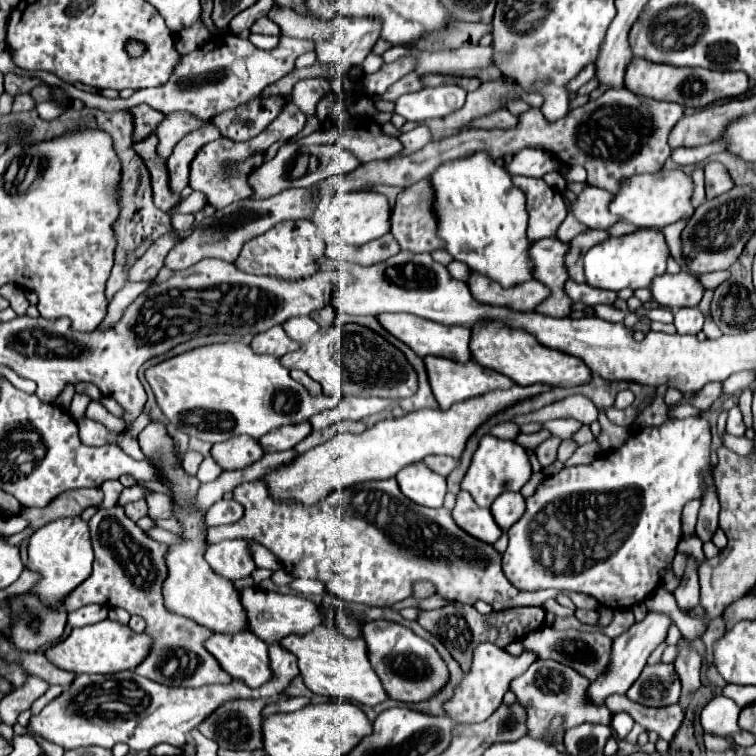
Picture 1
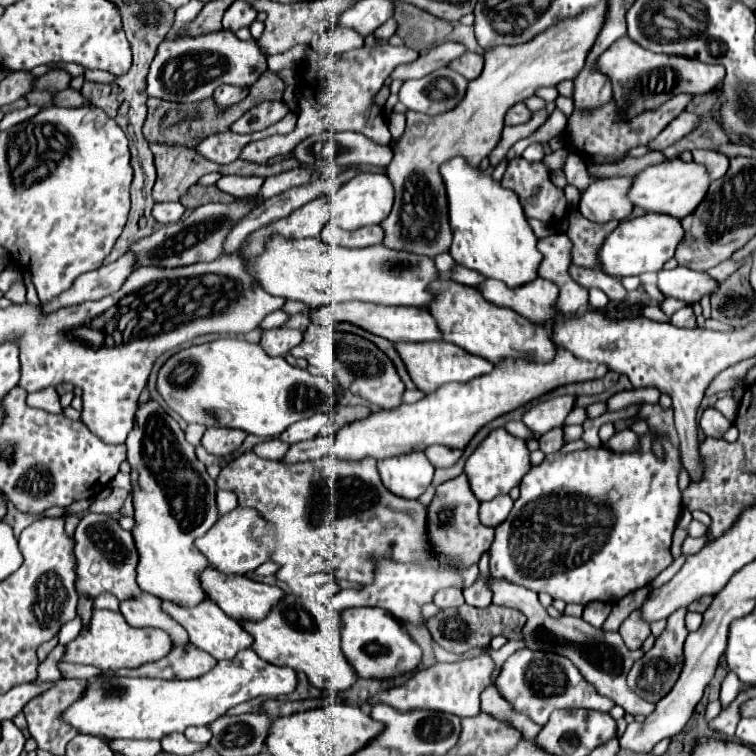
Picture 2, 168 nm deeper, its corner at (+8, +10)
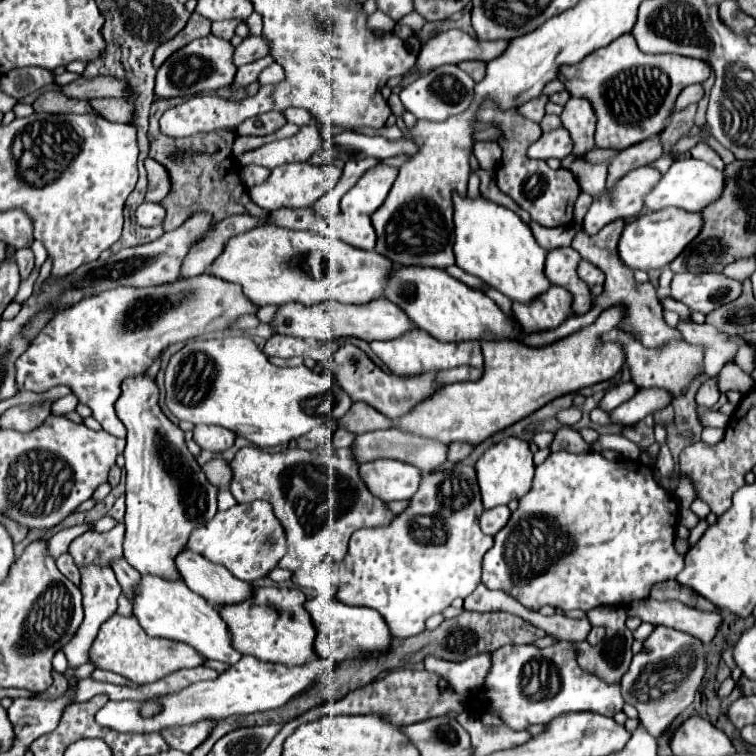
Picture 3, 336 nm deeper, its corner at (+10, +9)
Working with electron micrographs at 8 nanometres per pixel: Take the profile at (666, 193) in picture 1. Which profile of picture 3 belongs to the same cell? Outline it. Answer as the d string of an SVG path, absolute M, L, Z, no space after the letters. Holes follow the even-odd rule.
M681 157L677 159L671 169L663 175L659 185L645 197L645 207L651 211L661 211L665 207L679 207L685 211L701 211L709 201L715 201L721 195L721 189L725 189L725 173L715 169L713 165L693 159L693 157Z

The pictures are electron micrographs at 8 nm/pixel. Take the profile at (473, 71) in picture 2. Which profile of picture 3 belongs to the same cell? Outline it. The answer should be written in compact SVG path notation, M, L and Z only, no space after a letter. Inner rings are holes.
M463 61L463 63L459 63L459 67L461 67L467 75L471 75L471 79L473 79L475 83L479 83L479 81L485 77L485 71L487 71L487 63L485 63L485 61Z

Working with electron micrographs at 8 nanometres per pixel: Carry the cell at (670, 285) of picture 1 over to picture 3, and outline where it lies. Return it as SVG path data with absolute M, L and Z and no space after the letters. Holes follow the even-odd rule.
M679 273L671 283L671 297L703 315L735 301L739 295L741 281L729 279L723 273Z

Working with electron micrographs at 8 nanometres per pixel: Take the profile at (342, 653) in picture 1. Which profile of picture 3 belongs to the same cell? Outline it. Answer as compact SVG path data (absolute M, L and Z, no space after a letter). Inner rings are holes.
M253 587L253 593L247 601L217 607L217 611L227 623L233 649L237 649L239 653L253 655L261 661L271 663L301 665L315 657L315 629L303 603L305 595L297 587Z

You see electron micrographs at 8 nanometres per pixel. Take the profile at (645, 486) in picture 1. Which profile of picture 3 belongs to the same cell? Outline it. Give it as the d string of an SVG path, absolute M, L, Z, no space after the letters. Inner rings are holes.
M551 453L543 465L535 469L535 479L533 479L533 489L519 501L519 509L511 515L509 523L495 535L495 545L489 549L483 557L481 569L483 569L483 585L489 589L499 589L517 599L521 605L527 609L539 611L545 605L551 605L561 611L569 609L581 609L581 611L591 611L601 605L621 605L627 607L633 601L649 597L649 591L655 583L675 579L683 571L683 557L675 551L673 541L675 541L675 521L677 505L673 503L671 495L655 483L655 477L647 465L633 463L633 461L607 461L599 453L585 453L585 455L573 455L573 453Z

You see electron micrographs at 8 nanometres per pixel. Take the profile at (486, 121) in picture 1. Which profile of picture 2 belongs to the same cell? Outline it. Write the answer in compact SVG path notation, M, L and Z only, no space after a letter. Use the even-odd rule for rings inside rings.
M515 104L507 110L507 116L505 116L505 124L507 126L517 126L517 124L523 124L531 118L531 110L525 108L525 104Z

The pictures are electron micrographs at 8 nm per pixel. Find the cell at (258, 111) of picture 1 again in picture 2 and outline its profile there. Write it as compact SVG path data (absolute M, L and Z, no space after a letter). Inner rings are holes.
M281 100L263 102L263 104L257 104L255 108L247 110L239 120L235 120L235 124L231 124L229 130L237 132L237 134L257 132L257 130L263 130L263 128L279 122L287 112L289 112L289 108Z

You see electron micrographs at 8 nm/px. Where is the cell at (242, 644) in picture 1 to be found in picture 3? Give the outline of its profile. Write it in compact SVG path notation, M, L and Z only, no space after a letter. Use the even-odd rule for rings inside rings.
M143 575L139 585L135 587L133 597L133 615L137 617L139 625L147 631L151 637L163 637L187 643L195 647L199 653L203 653L209 659L223 661L223 663L237 663L241 659L241 653L231 647L231 635L223 619L219 617L217 609L211 607L201 595L193 593L185 581L165 581L161 577Z

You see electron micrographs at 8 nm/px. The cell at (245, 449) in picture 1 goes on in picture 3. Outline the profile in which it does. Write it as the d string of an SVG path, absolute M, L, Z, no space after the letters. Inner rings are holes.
M197 425L193 429L193 439L201 449L207 449L211 453L221 453L229 449L235 441L235 433L225 427L209 427L209 425Z

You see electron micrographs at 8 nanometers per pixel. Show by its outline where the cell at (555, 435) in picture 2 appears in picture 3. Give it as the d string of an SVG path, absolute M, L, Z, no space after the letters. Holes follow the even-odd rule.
M563 427L555 433L555 441L551 445L551 451L567 451L567 453L589 453L593 451L593 447L589 443L583 441L583 437L571 429L571 427Z

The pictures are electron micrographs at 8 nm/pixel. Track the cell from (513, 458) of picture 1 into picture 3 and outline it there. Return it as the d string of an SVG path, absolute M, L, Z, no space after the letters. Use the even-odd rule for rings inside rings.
M509 437L489 447L477 461L475 469L485 509L493 509L497 505L507 505L513 499L521 499L525 493L529 493L529 487L533 485L533 473L535 473L533 453L529 449L529 443L517 437Z

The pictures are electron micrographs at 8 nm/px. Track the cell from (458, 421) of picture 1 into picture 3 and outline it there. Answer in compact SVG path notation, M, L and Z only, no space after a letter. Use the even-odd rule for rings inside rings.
M617 305L603 309L593 325L547 347L535 349L519 341L489 341L489 345L481 345L485 373L479 381L445 385L439 393L395 421L393 427L443 443L467 441L477 445L561 395L611 379L625 365L625 349L617 341L601 341L601 335L613 329L621 329L621 309Z

